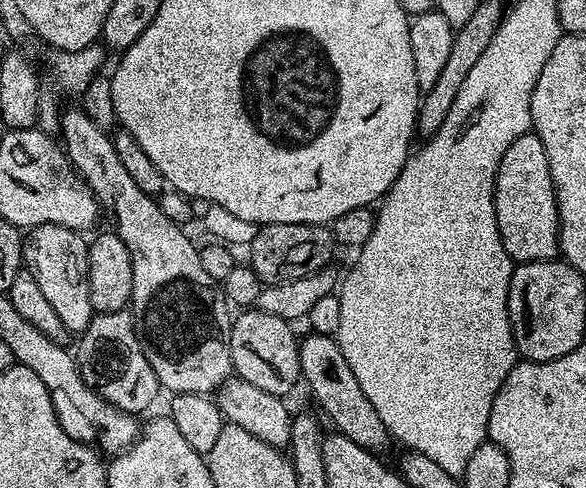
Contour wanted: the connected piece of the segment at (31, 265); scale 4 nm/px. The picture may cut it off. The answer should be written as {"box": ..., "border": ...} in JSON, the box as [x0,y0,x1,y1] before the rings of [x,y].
{"box":[22,224,96,334],"border":[[[41,224],[29,229],[22,242],[22,263],[25,271],[36,278],[36,286],[40,286],[40,294],[48,298],[52,310],[56,310],[60,322],[64,322],[67,333],[81,334],[86,331],[90,319],[96,313],[92,306],[90,287],[88,286],[88,254],[87,241],[77,232],[55,224]]]}

